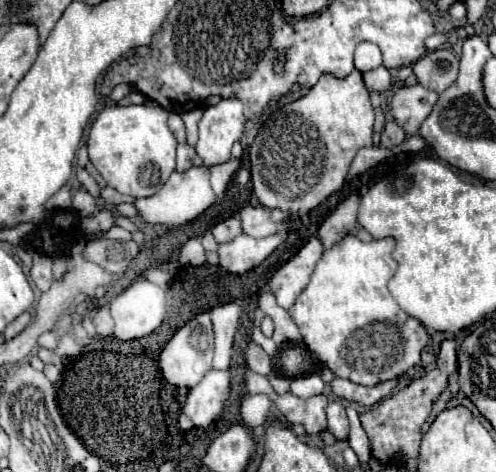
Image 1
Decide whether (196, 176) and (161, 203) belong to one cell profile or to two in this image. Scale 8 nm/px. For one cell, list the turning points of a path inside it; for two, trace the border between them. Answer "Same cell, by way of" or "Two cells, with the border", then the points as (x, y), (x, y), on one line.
Same cell, by way of (180, 193)

